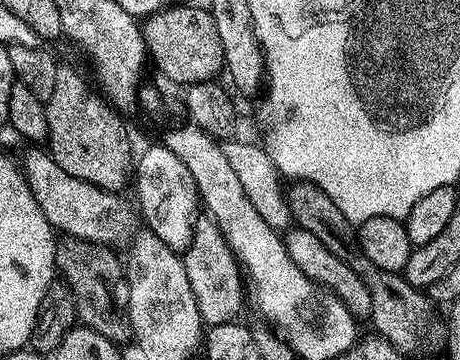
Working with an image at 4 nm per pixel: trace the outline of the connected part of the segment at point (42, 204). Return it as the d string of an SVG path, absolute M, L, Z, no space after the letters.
M40 146L29 147L24 156L22 171L30 186L30 194L34 194L34 202L38 202L38 210L46 214L53 229L67 236L77 236L95 244L116 245L122 236L131 237L132 216L128 208L119 200L117 193L94 186L90 182L82 182L82 178L74 178L54 162L52 153Z

